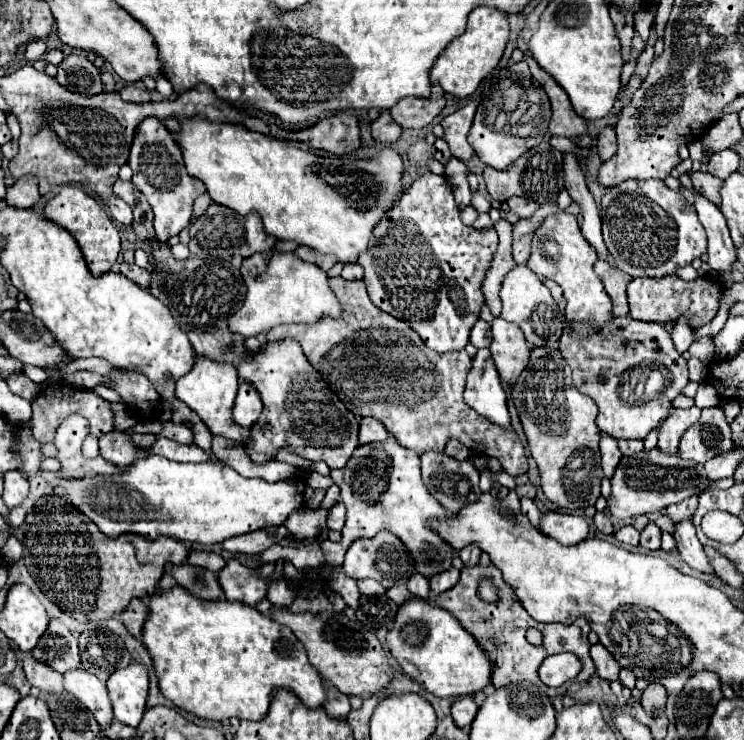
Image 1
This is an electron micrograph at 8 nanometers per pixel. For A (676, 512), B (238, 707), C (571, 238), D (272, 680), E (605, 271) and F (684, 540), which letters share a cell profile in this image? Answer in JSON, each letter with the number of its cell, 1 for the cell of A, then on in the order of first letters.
{"A":1,"B":2,"C":3,"D":2,"E":4,"F":5}

